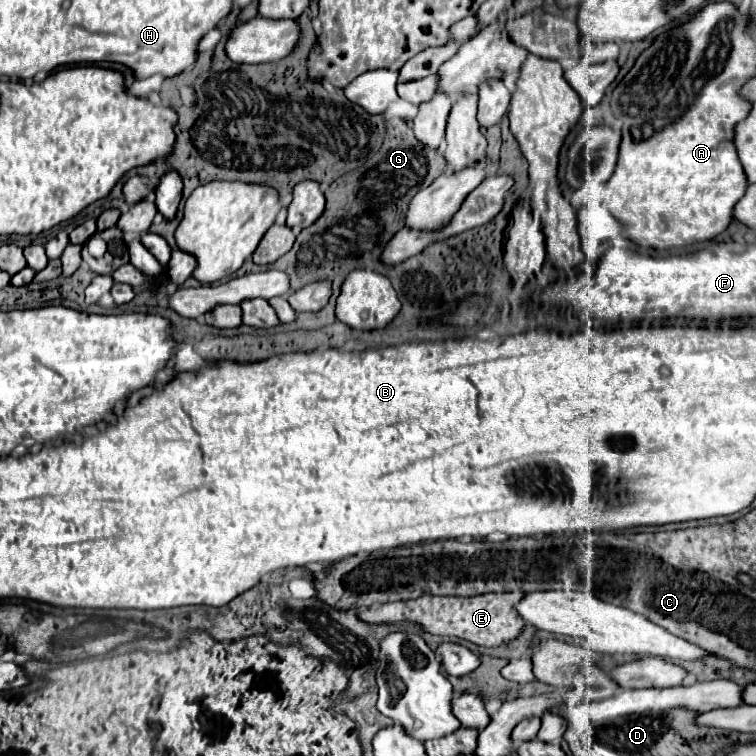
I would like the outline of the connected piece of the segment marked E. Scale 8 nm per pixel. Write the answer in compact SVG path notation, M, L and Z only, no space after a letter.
M487 593L487 595L475 595L475 597L437 597L437 595L421 595L413 601L395 601L385 603L381 607L361 609L359 617L363 621L371 623L395 623L403 619L411 619L419 623L425 631L433 635L447 635L447 637L459 637L467 639L477 645L485 647L497 647L501 643L507 643L515 639L527 623L519 619L519 613L515 611L515 603L523 597L523 593Z

